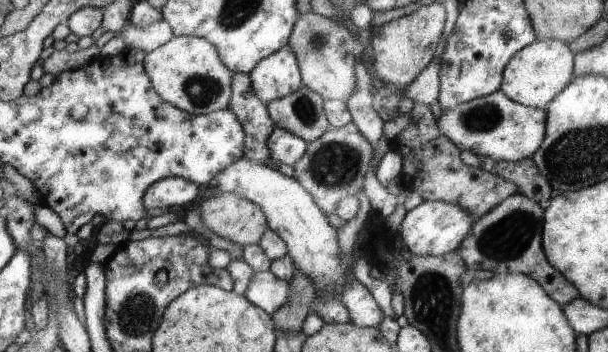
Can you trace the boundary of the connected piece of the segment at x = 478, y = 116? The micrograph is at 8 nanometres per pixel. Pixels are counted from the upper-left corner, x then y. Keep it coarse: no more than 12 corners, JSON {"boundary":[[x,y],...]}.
{"boundary":[[496,93],[443,110],[462,151],[533,158],[547,112]]}

